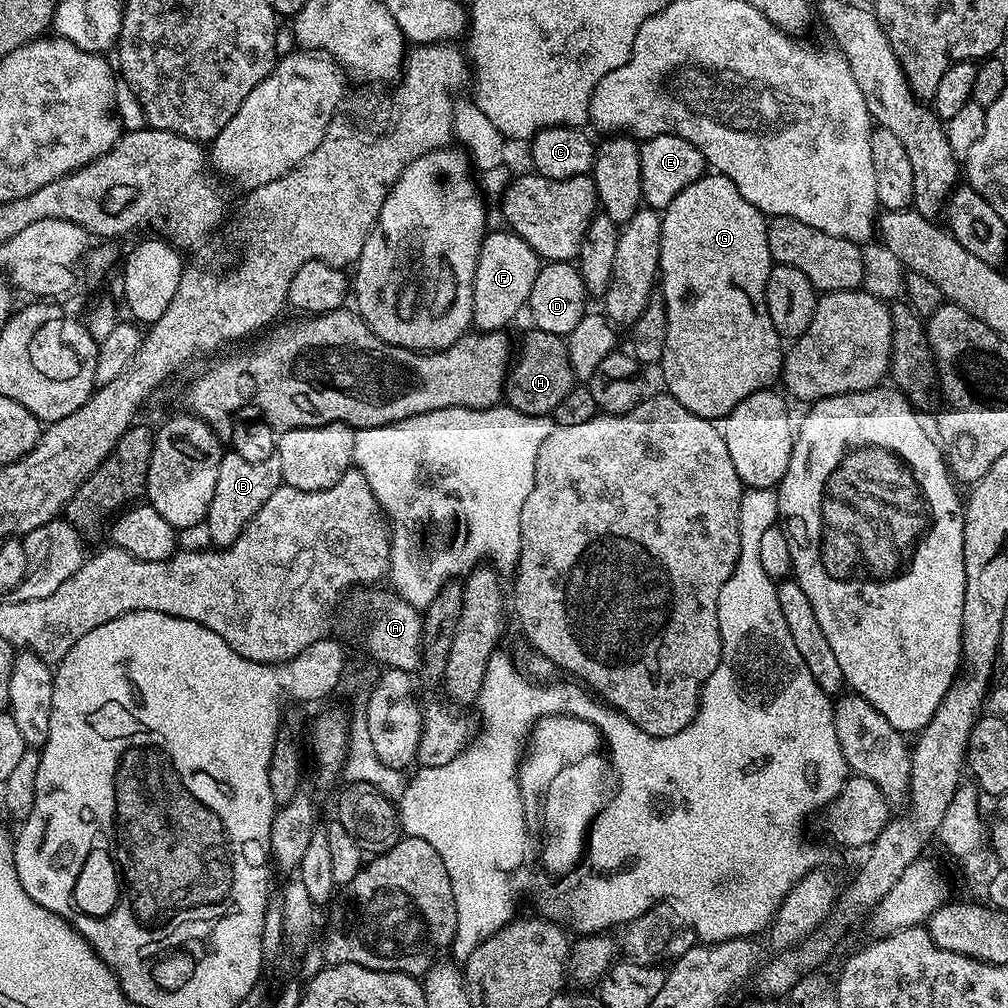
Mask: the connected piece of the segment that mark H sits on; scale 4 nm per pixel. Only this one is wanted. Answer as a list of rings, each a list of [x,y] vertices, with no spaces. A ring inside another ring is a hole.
[[[529,327],[524,341],[518,344],[518,351],[510,365],[506,377],[507,407],[518,410],[527,416],[548,416],[570,394],[577,383],[576,375],[570,370],[568,345],[565,337],[558,334],[546,334],[546,330]]]

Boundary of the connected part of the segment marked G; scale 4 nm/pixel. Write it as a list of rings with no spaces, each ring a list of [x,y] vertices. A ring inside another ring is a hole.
[[[705,174],[699,176],[674,202],[670,202],[668,207],[663,209],[661,215],[661,256],[658,275],[658,288],[662,293],[662,299],[666,306],[666,346],[662,350],[662,358],[658,365],[659,371],[664,371],[664,384],[667,395],[674,397],[686,410],[694,414],[704,416],[713,422],[719,421],[727,416],[743,399],[750,397],[755,392],[764,389],[771,389],[774,382],[778,380],[784,367],[785,349],[782,345],[782,339],[774,328],[774,323],[770,320],[770,314],[767,312],[767,280],[774,265],[770,246],[768,245],[768,220],[763,212],[760,212],[730,182],[730,178],[719,174]]]

